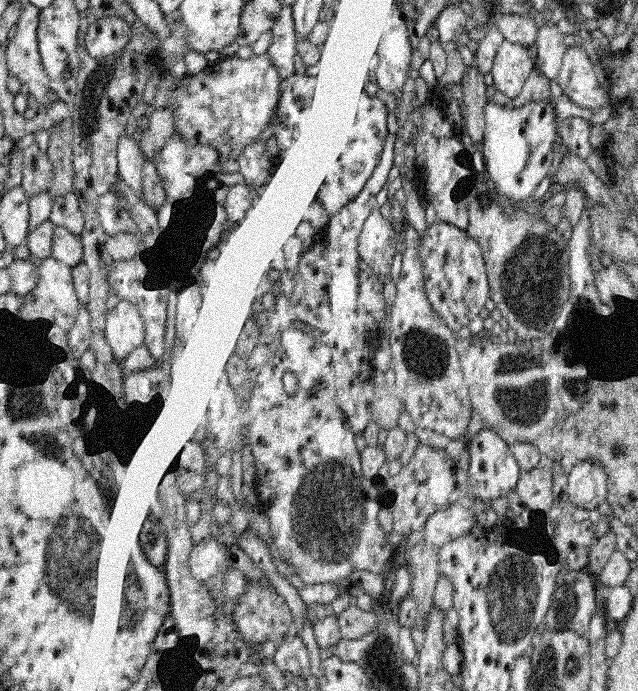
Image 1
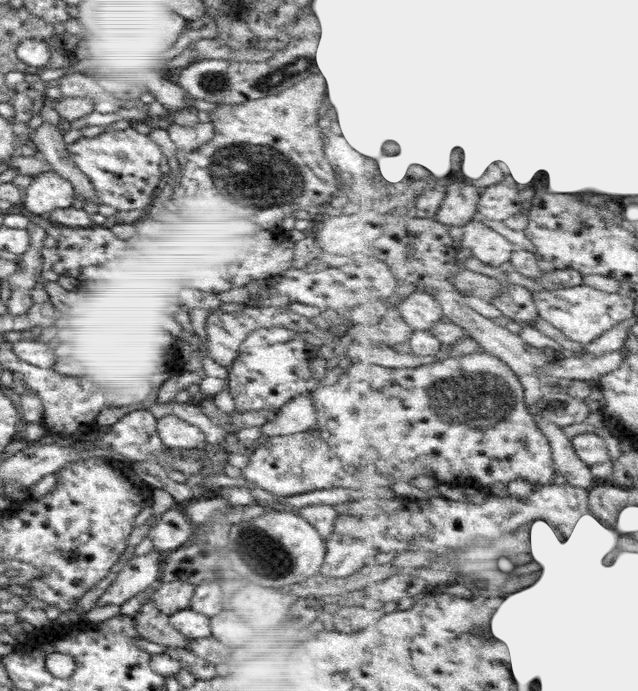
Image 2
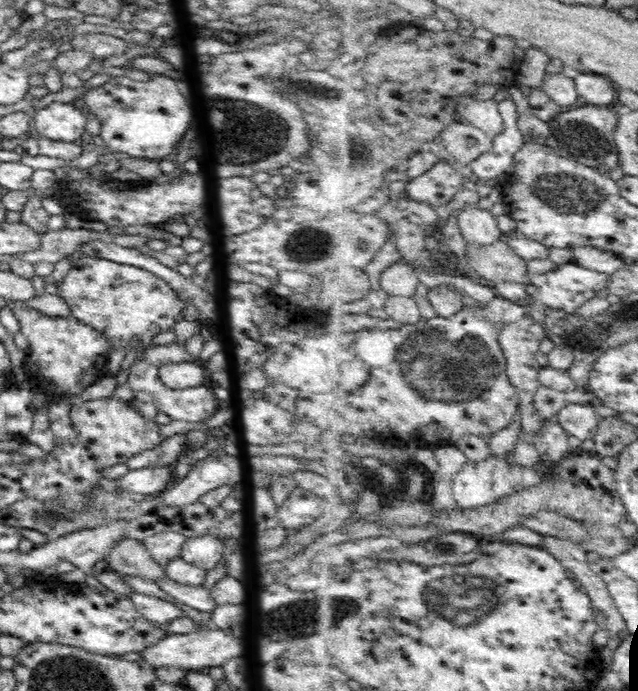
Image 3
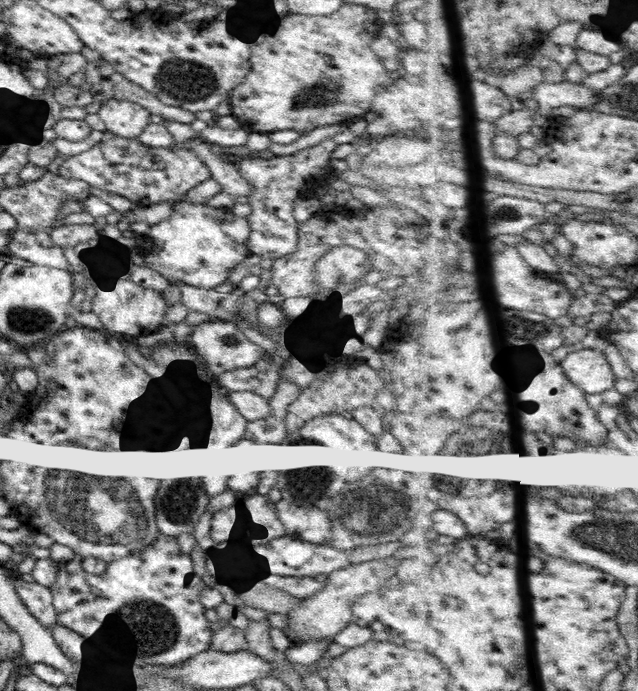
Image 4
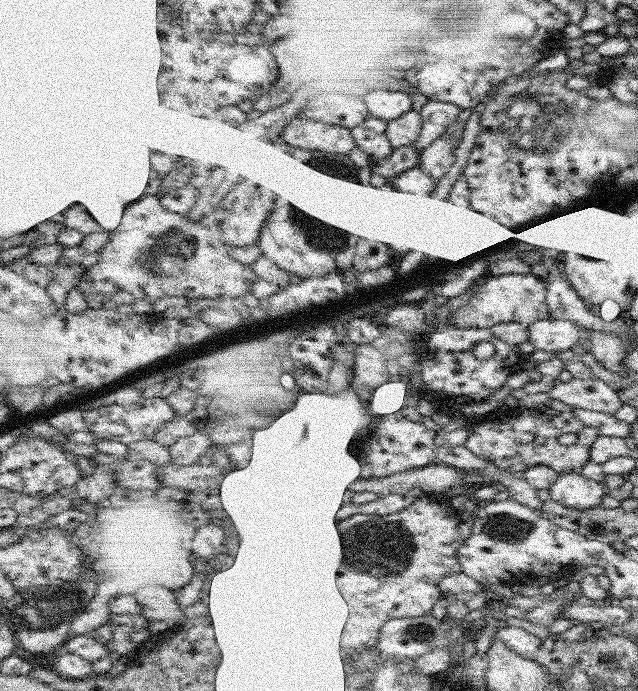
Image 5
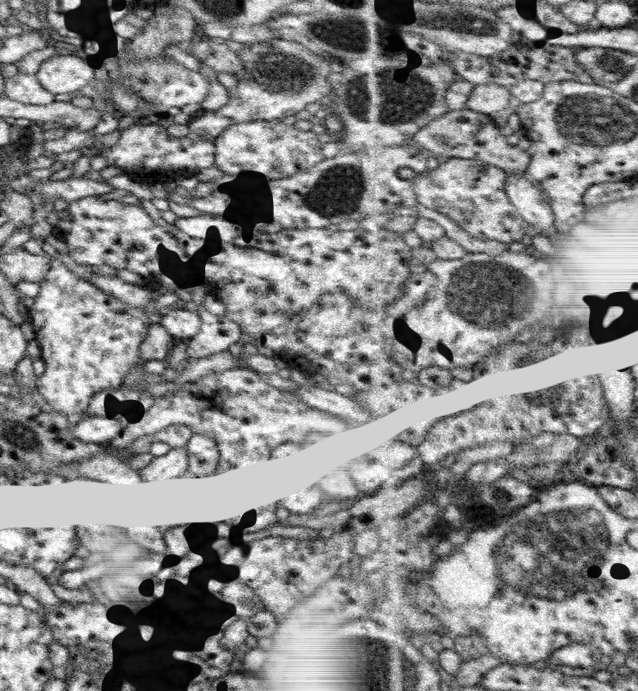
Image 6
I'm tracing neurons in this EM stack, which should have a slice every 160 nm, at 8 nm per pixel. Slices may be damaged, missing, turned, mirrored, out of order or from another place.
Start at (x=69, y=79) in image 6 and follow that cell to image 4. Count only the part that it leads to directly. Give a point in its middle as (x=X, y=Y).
(x=125, y=121)

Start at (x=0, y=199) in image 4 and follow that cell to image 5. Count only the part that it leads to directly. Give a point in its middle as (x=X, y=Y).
(x=609, y=350)

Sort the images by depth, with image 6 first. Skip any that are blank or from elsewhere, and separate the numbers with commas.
6, 1, 3, 2, 5, 4

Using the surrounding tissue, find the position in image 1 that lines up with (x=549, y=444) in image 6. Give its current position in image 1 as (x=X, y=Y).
(x=211, y=579)

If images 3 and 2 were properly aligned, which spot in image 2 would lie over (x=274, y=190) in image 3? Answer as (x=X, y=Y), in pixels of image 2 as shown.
(x=302, y=233)

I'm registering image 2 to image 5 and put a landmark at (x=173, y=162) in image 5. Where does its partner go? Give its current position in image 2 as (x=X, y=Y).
(x=398, y=622)

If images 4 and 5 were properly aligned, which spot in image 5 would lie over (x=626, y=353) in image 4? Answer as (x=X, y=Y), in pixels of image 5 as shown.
(x=0, y=391)

